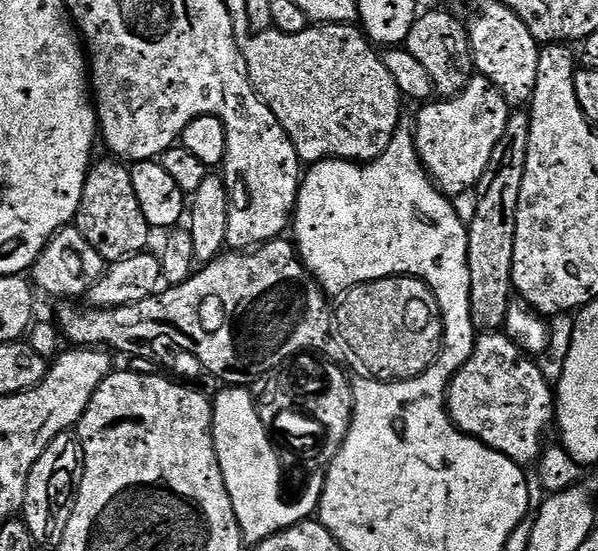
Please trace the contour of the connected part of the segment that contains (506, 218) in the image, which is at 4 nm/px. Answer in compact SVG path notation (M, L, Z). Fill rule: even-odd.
M519 109L508 114L505 133L489 157L482 182L487 188L477 201L477 213L467 227L467 264L471 282L471 316L476 332L499 333L507 326L507 315L513 306L513 245L517 237L517 205L521 201L521 181L529 153L531 117Z

